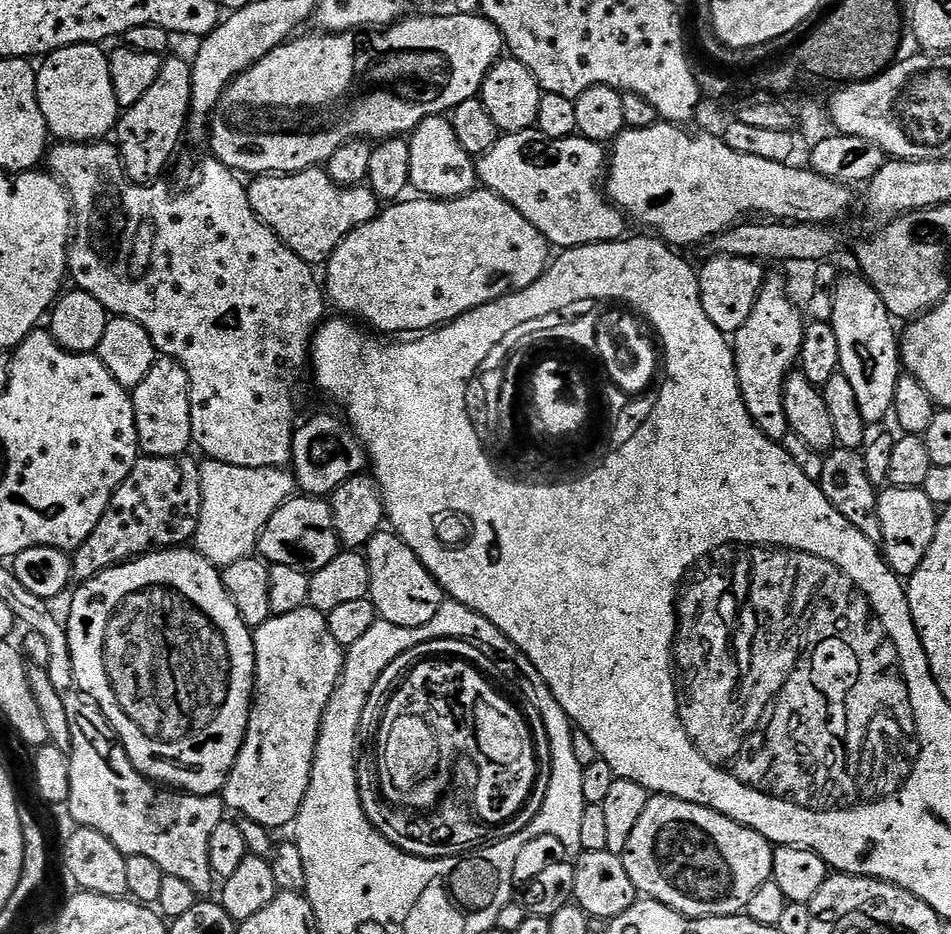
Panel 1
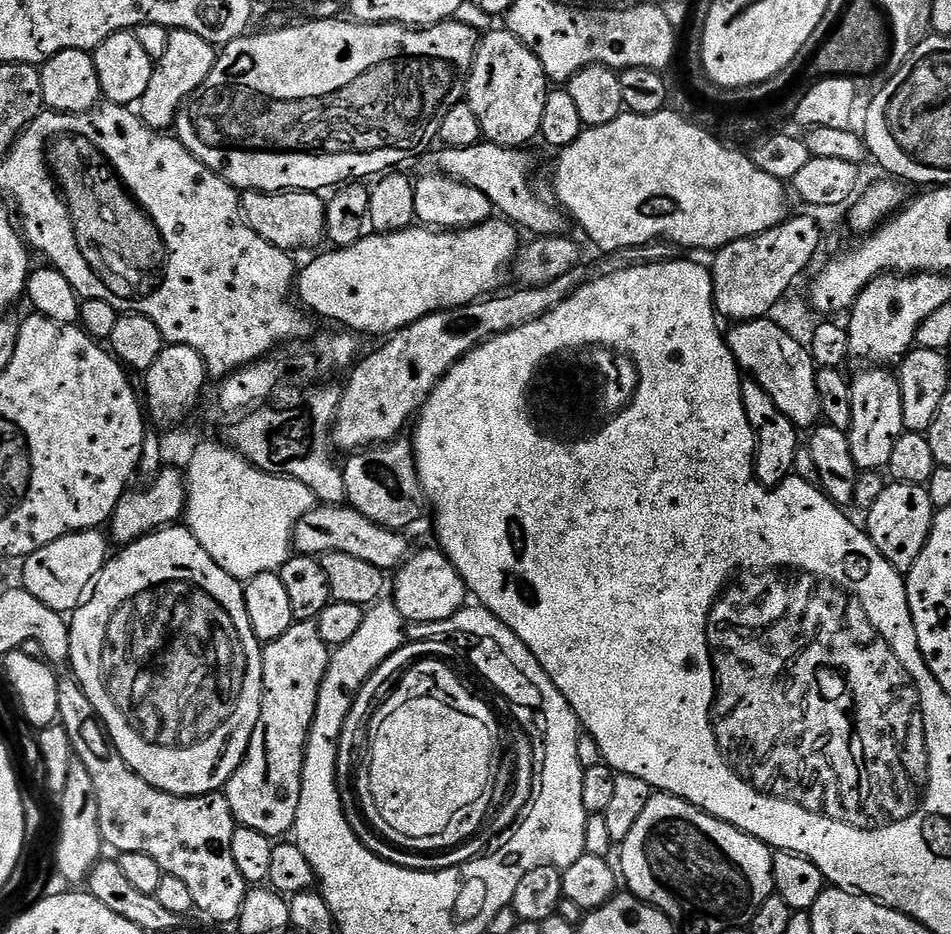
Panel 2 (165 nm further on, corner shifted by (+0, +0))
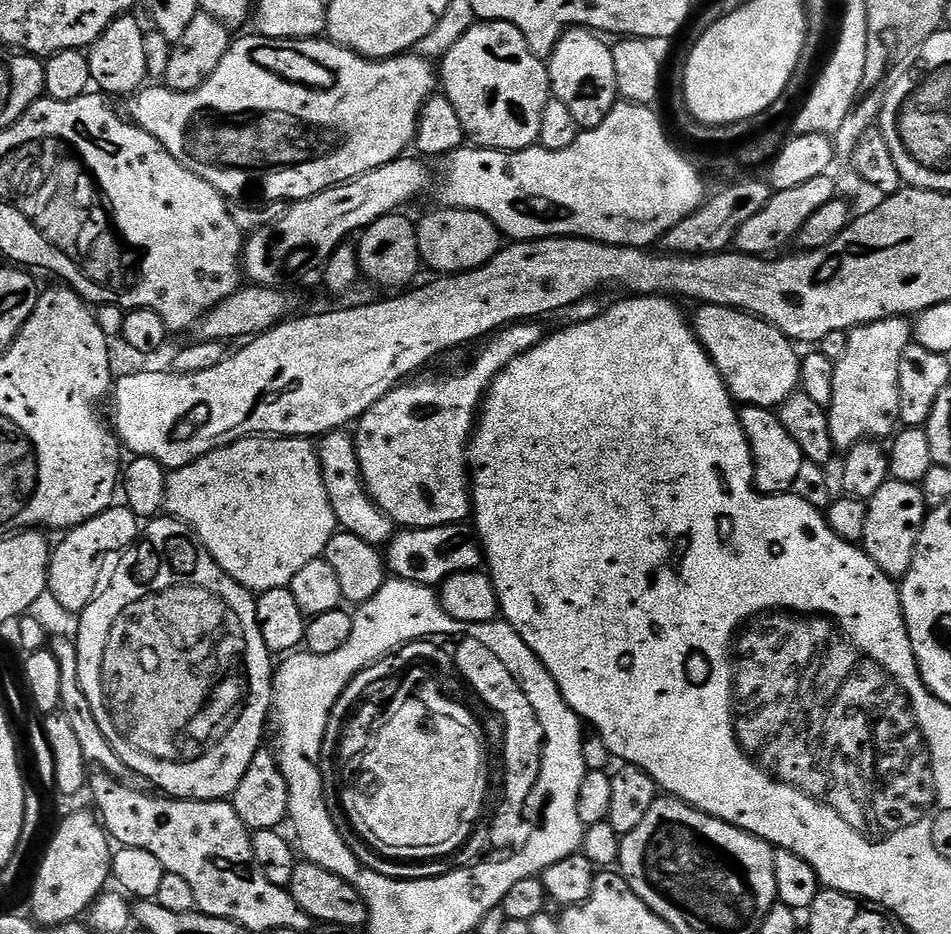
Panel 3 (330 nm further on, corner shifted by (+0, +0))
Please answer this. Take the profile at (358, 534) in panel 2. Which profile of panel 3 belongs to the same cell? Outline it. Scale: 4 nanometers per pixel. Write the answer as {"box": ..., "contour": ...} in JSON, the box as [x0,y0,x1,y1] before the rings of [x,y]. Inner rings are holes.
{"box":[386,523,484,586],"contour":[[[467,523],[447,524],[433,528],[404,528],[397,531],[392,541],[386,545],[386,567],[395,579],[429,586],[439,586],[446,578],[459,572],[475,572],[484,563],[484,549],[480,546],[480,538]]]}

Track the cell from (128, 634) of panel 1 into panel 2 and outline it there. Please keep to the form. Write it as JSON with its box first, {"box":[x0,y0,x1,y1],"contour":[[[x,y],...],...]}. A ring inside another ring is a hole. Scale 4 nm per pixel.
{"box":[68,526,264,796],"contour":[[[169,526],[121,547],[120,553],[113,555],[104,569],[96,577],[96,583],[90,589],[90,595],[84,603],[71,613],[68,629],[70,630],[70,672],[80,683],[86,698],[94,702],[94,710],[104,723],[104,731],[112,740],[118,754],[150,786],[175,796],[207,796],[210,792],[220,792],[244,761],[250,746],[250,738],[256,729],[260,717],[262,702],[262,658],[264,653],[260,640],[250,626],[250,614],[246,614],[244,584],[234,579],[194,538],[186,526]]]}

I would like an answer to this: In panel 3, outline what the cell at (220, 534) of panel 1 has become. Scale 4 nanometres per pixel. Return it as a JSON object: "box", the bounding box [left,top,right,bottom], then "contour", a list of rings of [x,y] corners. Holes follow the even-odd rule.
{"box":[163,434,338,594],"contour":[[[253,434],[225,443],[223,446],[214,449],[213,452],[199,456],[194,462],[190,462],[181,468],[173,468],[167,473],[163,511],[167,515],[175,516],[183,524],[189,524],[195,530],[197,538],[203,542],[206,551],[214,558],[214,562],[218,562],[218,566],[223,572],[230,574],[230,578],[234,578],[249,592],[259,594],[289,587],[294,574],[298,574],[298,570],[304,569],[308,563],[323,557],[330,538],[338,530],[336,511],[330,500],[330,494],[326,490],[324,470],[320,465],[320,454],[317,445],[312,444],[315,443],[308,438],[285,438],[267,434]]]}

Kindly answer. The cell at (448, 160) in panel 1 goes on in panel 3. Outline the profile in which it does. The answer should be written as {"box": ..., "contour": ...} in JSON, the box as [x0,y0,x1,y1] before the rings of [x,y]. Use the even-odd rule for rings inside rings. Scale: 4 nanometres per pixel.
{"box":[416,207,502,274],"contour":[[[437,207],[437,212],[428,212],[416,224],[416,237],[418,238],[418,250],[421,261],[433,268],[436,274],[455,274],[457,272],[469,272],[480,268],[486,262],[490,262],[502,247],[502,233],[494,226],[490,218],[486,218],[480,212],[471,212],[466,208]]]}

